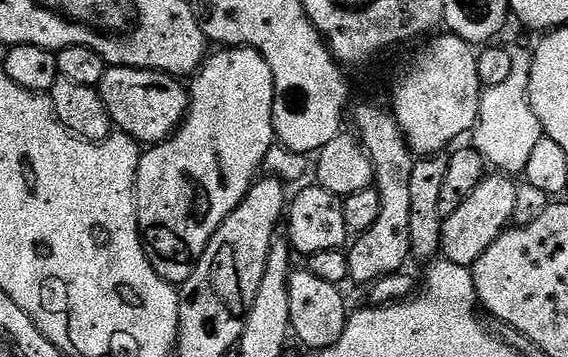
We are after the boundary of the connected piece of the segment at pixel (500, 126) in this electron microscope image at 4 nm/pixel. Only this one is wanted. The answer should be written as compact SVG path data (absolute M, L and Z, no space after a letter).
M511 50L510 76L498 87L484 89L480 95L480 114L476 120L476 128L470 134L471 144L483 155L485 162L492 165L493 170L504 175L523 174L526 163L530 163L530 154L544 136L544 128L538 123L538 115L534 115L534 107L530 103L530 71L532 70L533 50Z

